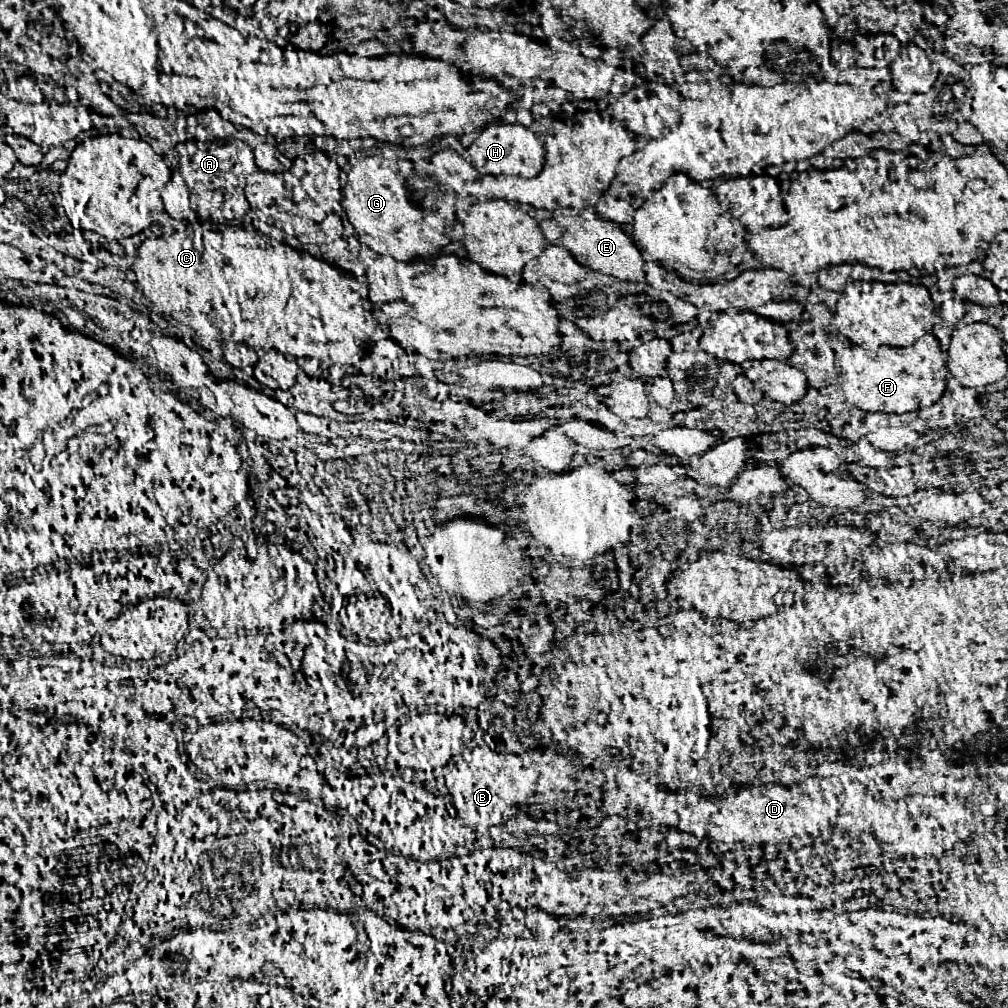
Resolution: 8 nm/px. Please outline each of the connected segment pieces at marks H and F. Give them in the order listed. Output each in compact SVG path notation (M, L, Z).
M490 121L478 131L478 137L468 147L468 159L478 169L478 173L490 175L518 175L518 177L536 177L542 169L544 151L538 137L524 125L512 121Z
M922 333L910 347L880 347L866 351L858 345L848 345L838 357L840 387L848 399L848 405L862 409L864 413L894 413L906 415L912 411L928 409L944 397L948 363L946 353L940 349L932 333Z

